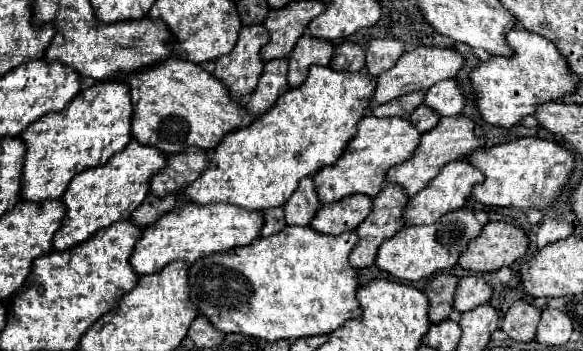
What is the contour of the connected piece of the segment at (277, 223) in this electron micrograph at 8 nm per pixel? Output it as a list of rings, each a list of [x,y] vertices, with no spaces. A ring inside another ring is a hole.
[[[280,207],[266,209],[266,211],[262,211],[262,215],[264,215],[264,225],[262,225],[260,235],[274,235],[274,233],[278,233],[286,225],[284,211]]]

